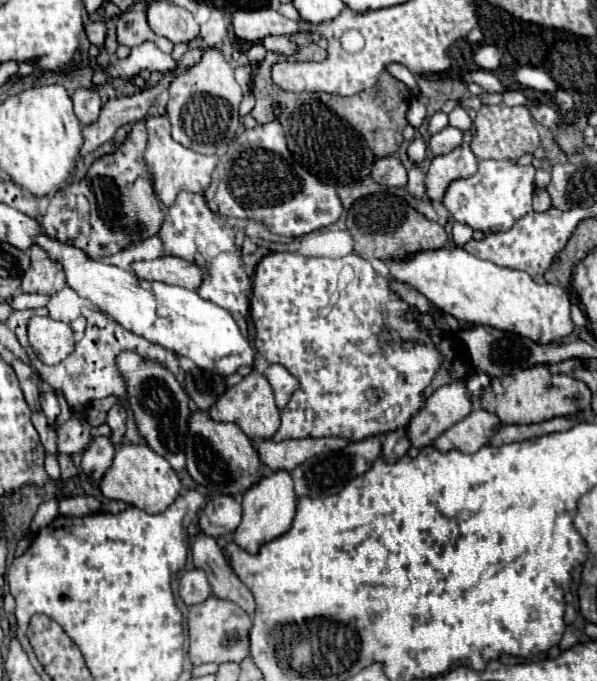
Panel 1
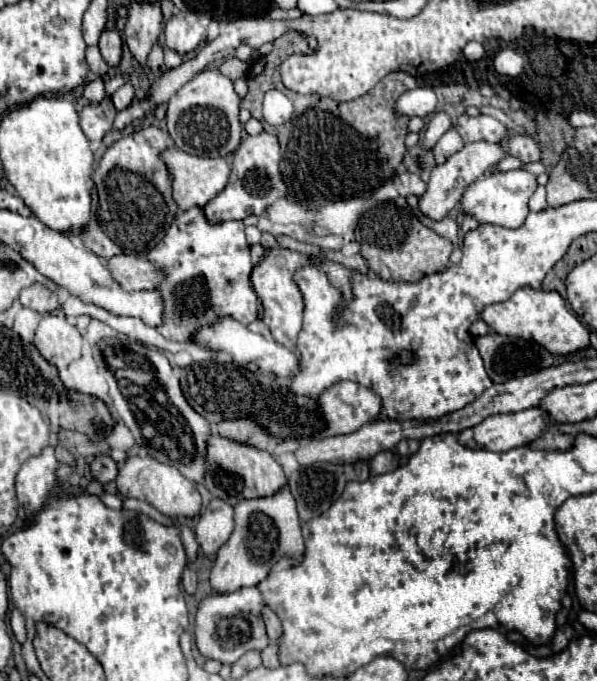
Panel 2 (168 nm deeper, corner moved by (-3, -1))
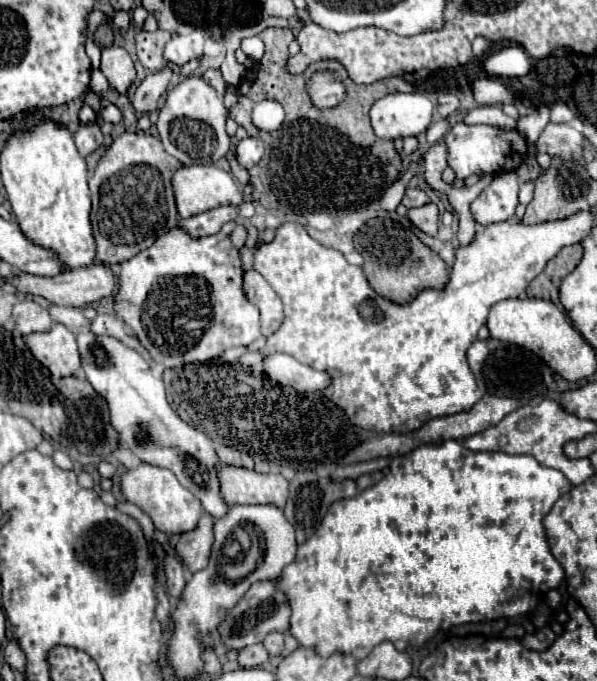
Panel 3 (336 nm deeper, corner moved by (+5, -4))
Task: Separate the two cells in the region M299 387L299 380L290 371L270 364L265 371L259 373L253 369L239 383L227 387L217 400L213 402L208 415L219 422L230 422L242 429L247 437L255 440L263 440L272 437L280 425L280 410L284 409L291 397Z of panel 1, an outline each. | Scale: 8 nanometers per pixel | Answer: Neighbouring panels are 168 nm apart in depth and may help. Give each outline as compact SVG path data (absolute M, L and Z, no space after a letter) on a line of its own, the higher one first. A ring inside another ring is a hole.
M270 364L262 375L272 388L277 408L284 409L291 400L294 391L299 387L299 380L279 364Z
M255 369L239 383L227 387L220 396L217 396L217 400L208 410L208 415L214 421L230 422L239 426L247 437L255 440L272 437L280 425L280 409L276 406L272 388L264 375Z

